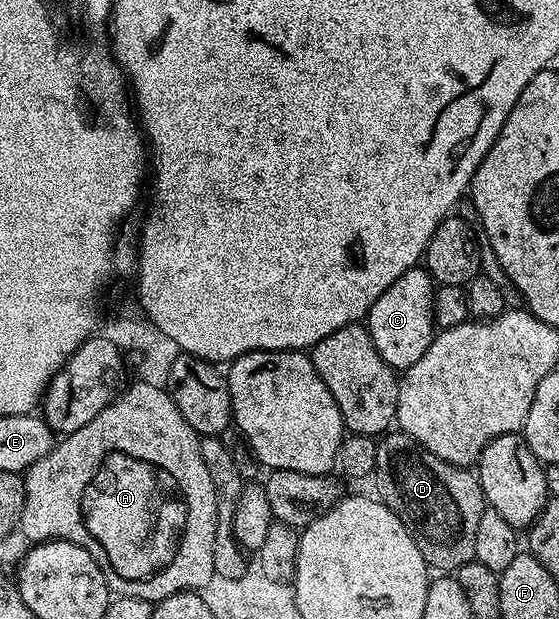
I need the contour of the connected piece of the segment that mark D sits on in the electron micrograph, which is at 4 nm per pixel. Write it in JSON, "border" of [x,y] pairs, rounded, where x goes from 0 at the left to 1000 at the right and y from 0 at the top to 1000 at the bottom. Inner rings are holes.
{"border":[[[707,693],[687,701],[676,711],[674,751],[667,779],[678,795],[676,805],[732,855],[746,887],[753,887],[753,900],[766,918],[785,926],[812,926],[825,913],[844,908],[850,901],[850,876],[853,874],[853,848],[860,842],[860,829],[868,822],[864,792],[857,782],[855,766],[834,754],[819,754],[755,722],[739,706]]]}

